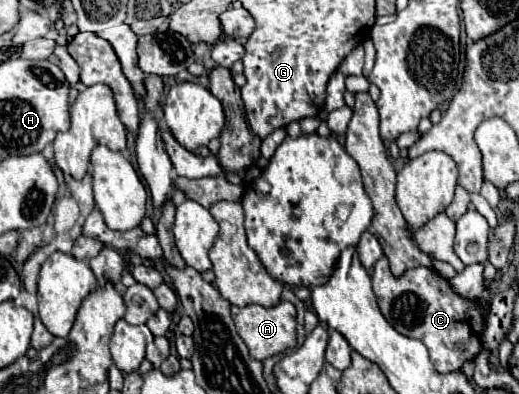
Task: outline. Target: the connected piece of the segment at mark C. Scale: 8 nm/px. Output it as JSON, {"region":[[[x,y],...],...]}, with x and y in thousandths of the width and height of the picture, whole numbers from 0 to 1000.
{"region":[[[736,652],[721,673],[717,723],[728,759],[728,779],[744,815],[767,845],[809,860],[825,881],[829,916],[844,947],[886,942],[898,916],[913,911],[925,896],[936,820],[933,774],[925,764],[879,749],[867,713],[855,708],[844,688],[809,673],[763,703],[751,688],[748,657]]]}

